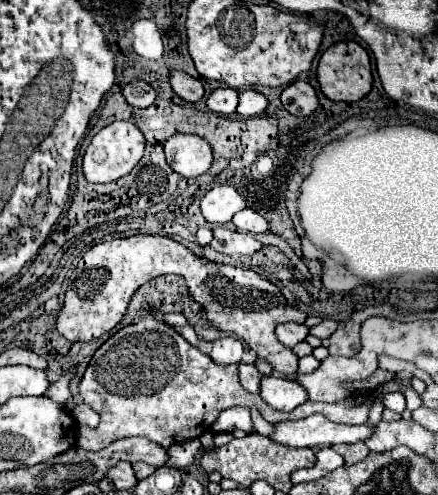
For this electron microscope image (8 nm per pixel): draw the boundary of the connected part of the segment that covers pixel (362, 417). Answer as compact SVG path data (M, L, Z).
M151 308L141 310L141 316L131 326L115 332L93 354L87 372L79 382L79 394L101 418L97 428L75 432L75 444L83 450L101 450L111 442L129 436L145 436L163 448L169 448L175 442L191 440L207 432L219 412L231 406L257 408L267 422L301 420L311 414L323 414L341 424L365 424L371 408L371 402L347 408L343 402L315 404L309 400L305 406L291 412L271 410L259 394L249 394L239 384L237 364L217 366L209 356L181 338L173 326L157 318Z

